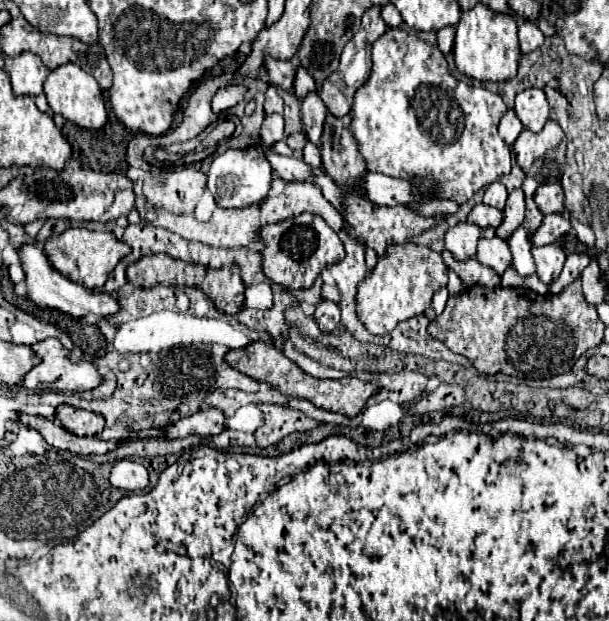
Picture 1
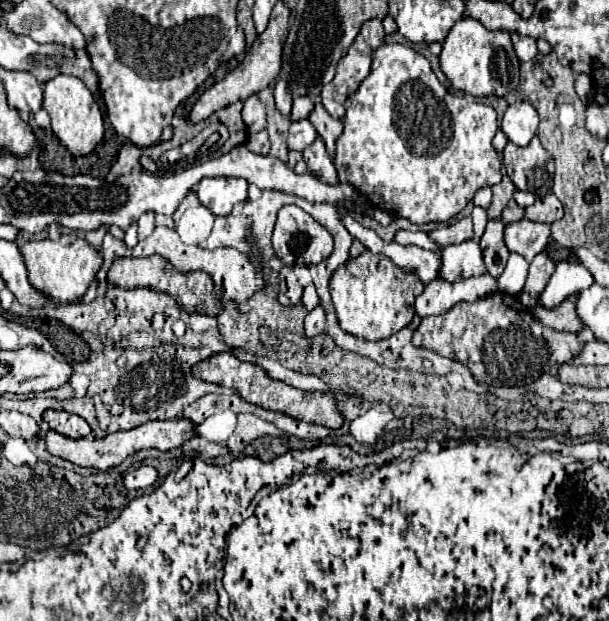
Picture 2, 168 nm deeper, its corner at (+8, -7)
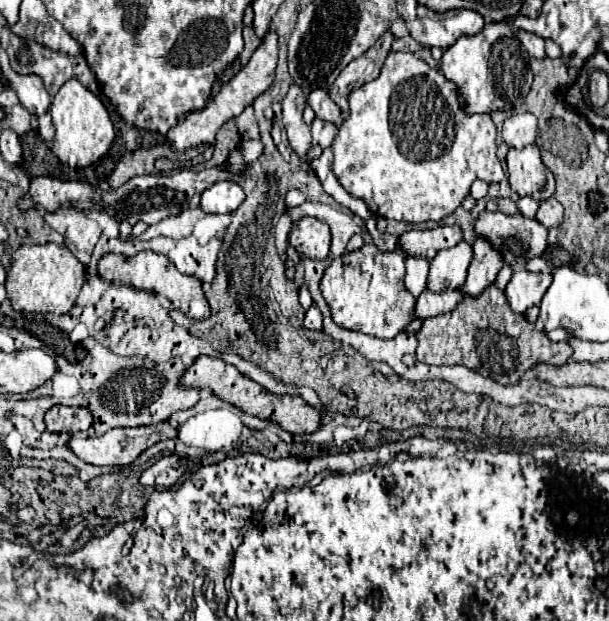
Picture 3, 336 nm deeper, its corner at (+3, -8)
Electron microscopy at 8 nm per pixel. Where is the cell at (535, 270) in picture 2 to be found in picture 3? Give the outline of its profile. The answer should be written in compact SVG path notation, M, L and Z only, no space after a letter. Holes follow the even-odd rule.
M519 270L513 274L511 282L505 288L507 302L513 312L525 314L525 310L541 302L545 288L549 288L549 276L535 274L529 270Z

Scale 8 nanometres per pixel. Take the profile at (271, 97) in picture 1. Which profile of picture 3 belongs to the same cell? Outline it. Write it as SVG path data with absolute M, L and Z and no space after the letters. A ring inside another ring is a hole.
M247 106L239 116L237 116L237 132L243 140L247 138L259 138L259 128L257 120L253 116L253 106Z

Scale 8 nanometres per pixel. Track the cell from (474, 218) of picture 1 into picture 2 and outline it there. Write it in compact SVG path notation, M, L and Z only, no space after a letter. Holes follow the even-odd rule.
M462 217L460 221L444 227L444 229L436 229L430 231L430 237L440 245L456 245L456 243L464 243L468 239L474 237L474 229L472 229L472 217Z

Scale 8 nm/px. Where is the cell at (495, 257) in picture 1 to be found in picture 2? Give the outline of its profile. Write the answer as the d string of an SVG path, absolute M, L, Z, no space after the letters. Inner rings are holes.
M476 239L464 241L460 245L448 245L442 249L440 257L442 257L440 277L450 283L486 273L484 253Z

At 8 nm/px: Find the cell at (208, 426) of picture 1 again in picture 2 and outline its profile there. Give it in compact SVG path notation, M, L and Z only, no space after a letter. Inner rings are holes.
M170 419L170 421L148 421L136 429L130 431L118 431L118 433L110 433L104 439L98 437L82 437L82 439L68 439L56 431L46 431L46 435L42 435L46 451L72 461L74 465L80 467L92 467L92 469L100 469L106 471L110 467L120 465L128 455L140 451L140 449L160 449L160 451L170 451L180 447L184 441L196 437L196 425L190 419Z

